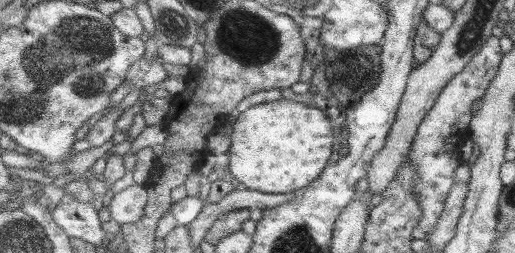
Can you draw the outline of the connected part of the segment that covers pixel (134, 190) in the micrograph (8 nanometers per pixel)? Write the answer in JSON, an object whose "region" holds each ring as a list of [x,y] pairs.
{"region":[[[134,184],[113,196],[109,212],[121,226],[138,224],[146,214],[148,202],[149,193],[146,186]]]}

